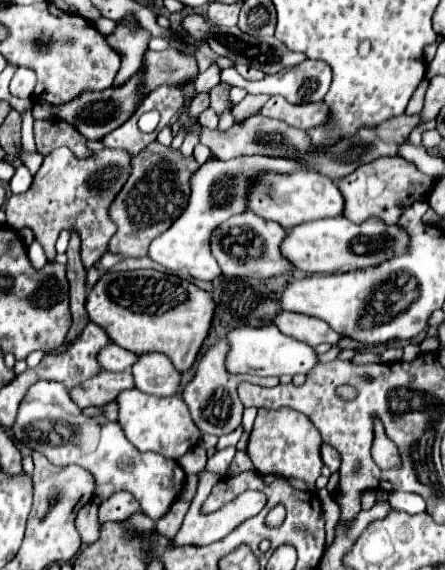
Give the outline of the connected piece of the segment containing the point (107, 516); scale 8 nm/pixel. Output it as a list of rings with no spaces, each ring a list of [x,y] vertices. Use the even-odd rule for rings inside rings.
[[[117,491],[99,505],[99,521],[101,523],[125,521],[131,515],[135,515],[137,511],[141,511],[141,507],[135,501],[135,497],[129,491]]]

